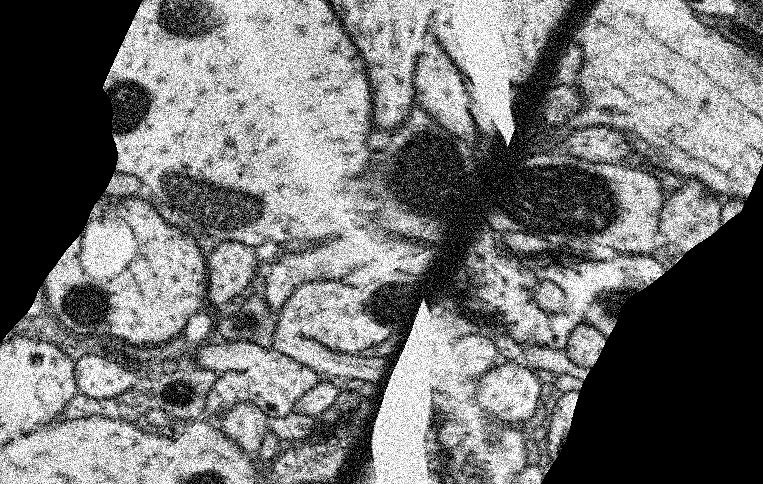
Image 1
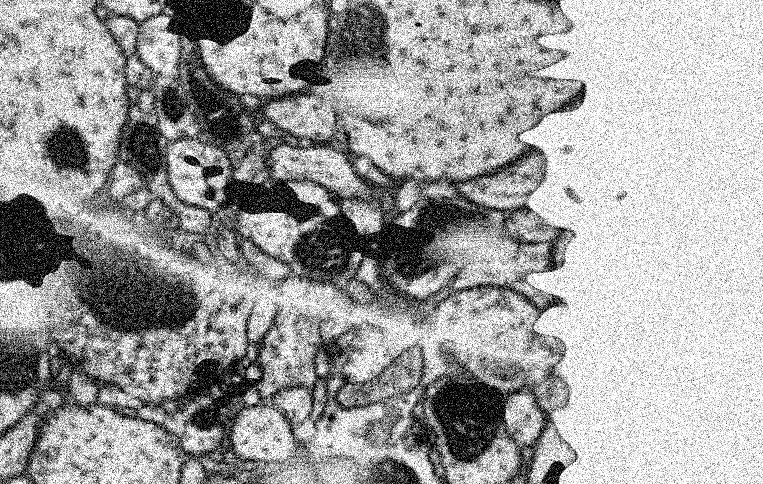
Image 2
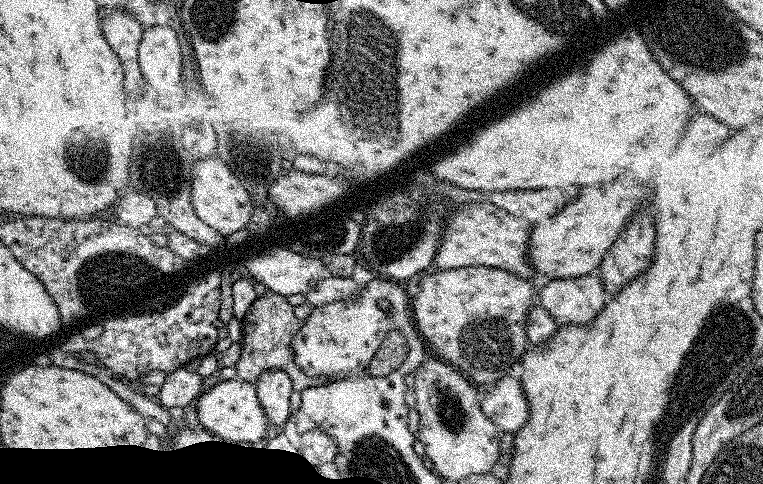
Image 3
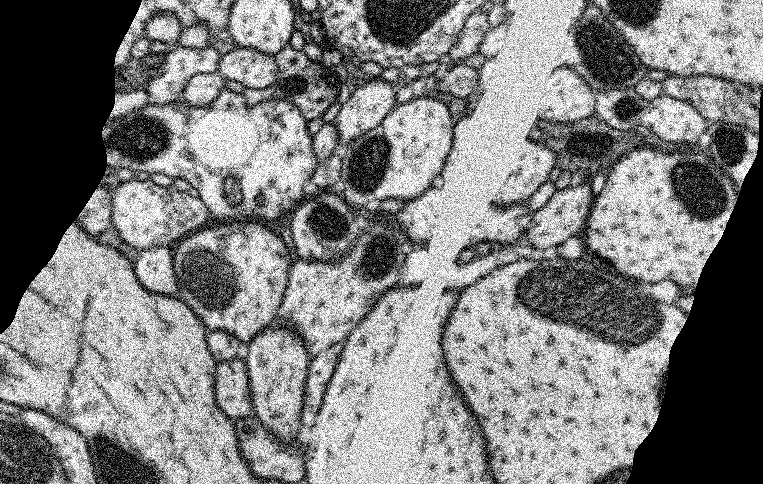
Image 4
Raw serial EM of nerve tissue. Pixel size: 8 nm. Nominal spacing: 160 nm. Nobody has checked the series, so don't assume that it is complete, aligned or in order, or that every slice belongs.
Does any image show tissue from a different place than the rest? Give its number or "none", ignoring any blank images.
none

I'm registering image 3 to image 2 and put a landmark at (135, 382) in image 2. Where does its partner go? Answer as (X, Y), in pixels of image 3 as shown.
(121, 357)

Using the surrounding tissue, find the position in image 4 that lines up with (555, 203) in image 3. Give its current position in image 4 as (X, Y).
(307, 405)

